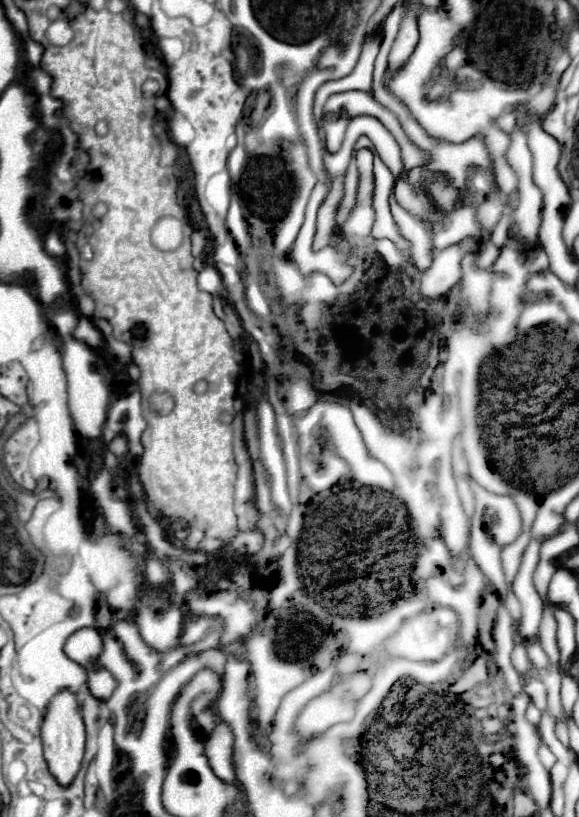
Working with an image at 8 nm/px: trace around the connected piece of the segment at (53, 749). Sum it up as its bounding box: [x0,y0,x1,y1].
[42,689,86,785]

